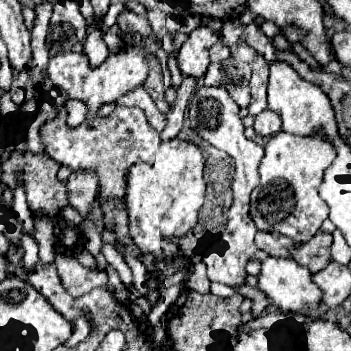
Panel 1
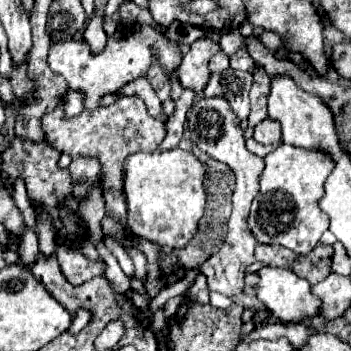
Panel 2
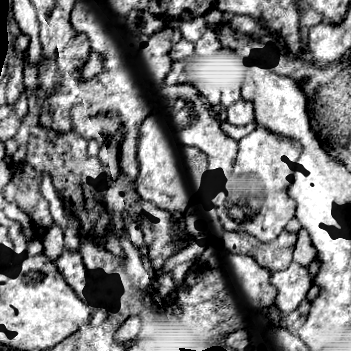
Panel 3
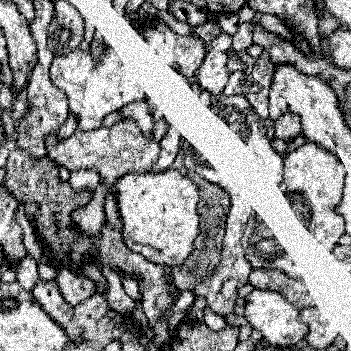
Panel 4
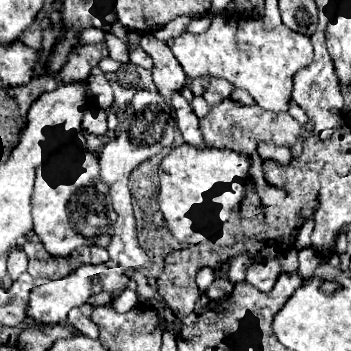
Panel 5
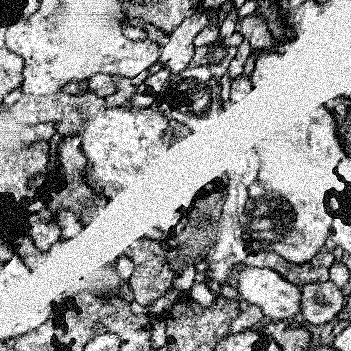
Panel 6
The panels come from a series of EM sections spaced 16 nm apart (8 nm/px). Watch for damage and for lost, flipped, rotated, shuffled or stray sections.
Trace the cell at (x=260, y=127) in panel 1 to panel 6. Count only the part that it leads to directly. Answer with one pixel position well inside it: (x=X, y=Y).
(x=242, y=90)

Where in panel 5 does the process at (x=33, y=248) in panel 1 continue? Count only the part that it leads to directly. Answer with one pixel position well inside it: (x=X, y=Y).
(x=308, y=260)

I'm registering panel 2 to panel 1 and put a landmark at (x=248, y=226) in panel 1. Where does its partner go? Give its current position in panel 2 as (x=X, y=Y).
(x=248, y=237)

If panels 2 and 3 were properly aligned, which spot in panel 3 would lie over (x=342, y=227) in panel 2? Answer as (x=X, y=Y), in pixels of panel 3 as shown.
(x=308, y=214)

